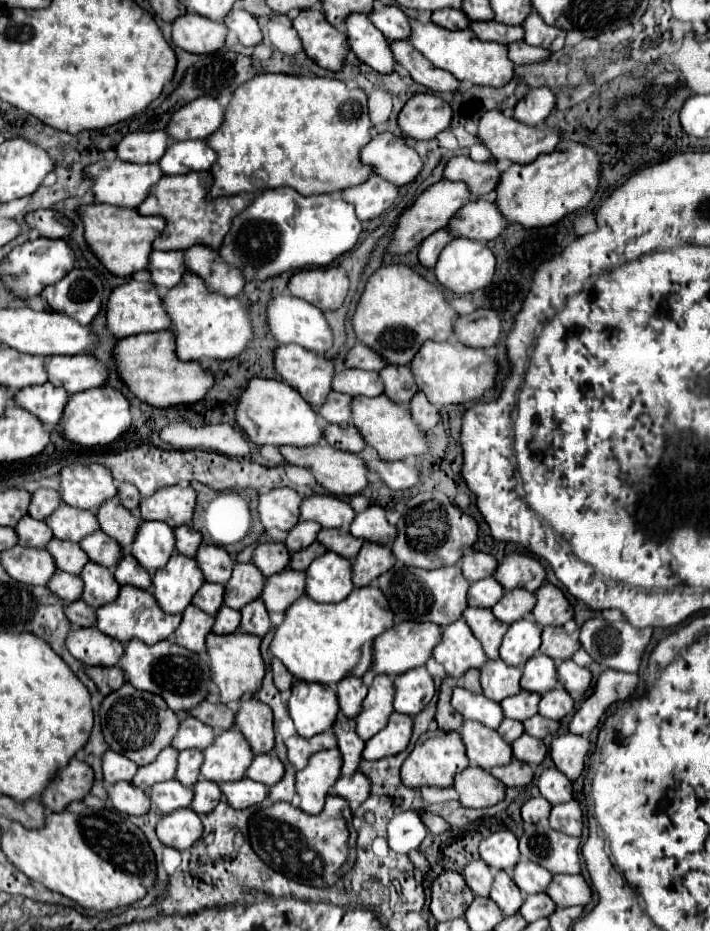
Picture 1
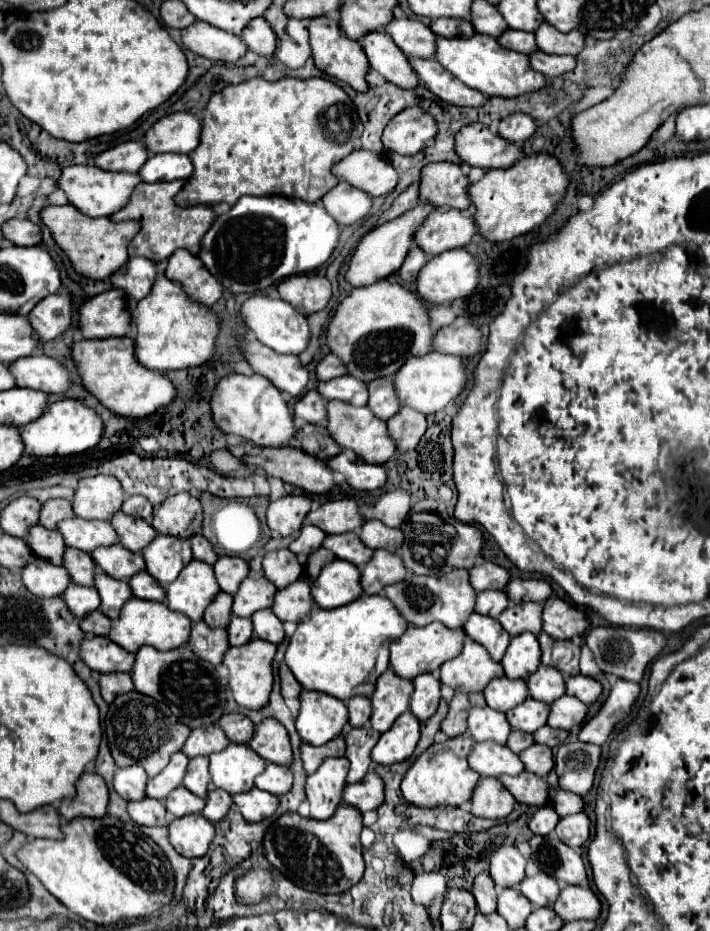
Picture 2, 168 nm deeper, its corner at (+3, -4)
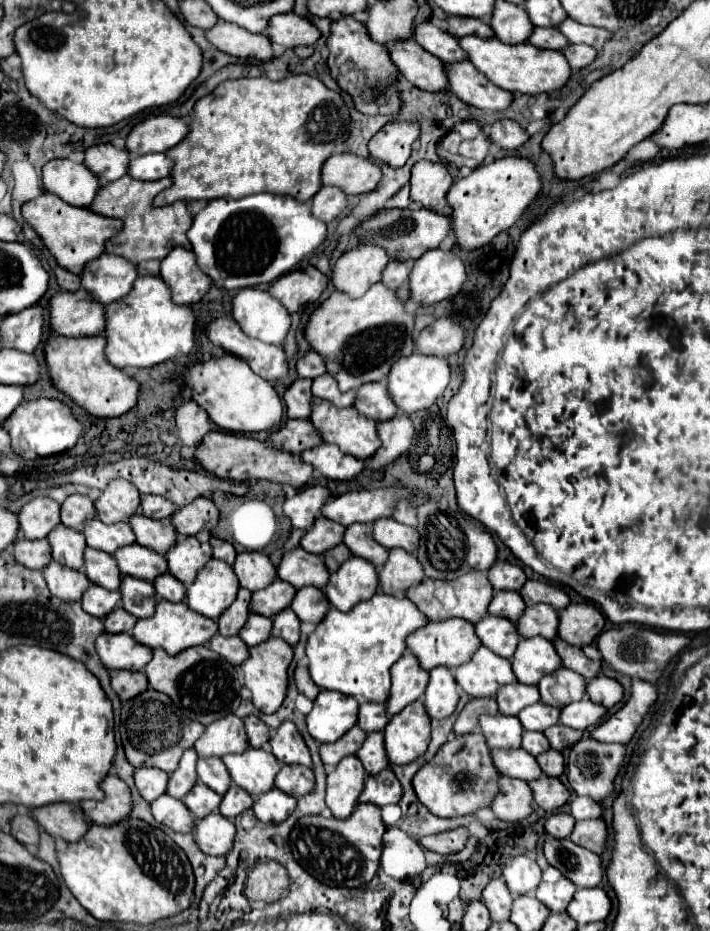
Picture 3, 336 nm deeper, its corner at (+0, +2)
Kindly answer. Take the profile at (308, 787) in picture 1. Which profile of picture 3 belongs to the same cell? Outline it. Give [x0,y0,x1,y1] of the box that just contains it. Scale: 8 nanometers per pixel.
[327,756,365,818]

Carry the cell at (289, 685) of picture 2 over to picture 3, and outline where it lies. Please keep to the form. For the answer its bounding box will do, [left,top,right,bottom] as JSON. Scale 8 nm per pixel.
[295,664,321,700]

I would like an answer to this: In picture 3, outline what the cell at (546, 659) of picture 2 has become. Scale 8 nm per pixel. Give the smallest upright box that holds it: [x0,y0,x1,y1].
[553,638,601,680]

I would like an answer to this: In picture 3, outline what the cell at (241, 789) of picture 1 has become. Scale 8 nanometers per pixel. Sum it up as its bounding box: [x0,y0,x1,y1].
[255,788,297,824]

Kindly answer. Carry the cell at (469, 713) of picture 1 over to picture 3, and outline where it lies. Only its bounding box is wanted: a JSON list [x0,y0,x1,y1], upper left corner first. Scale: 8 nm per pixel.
[481,716,523,748]

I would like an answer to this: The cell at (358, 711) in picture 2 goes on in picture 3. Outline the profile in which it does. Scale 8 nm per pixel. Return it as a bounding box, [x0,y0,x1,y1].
[359,704,389,732]

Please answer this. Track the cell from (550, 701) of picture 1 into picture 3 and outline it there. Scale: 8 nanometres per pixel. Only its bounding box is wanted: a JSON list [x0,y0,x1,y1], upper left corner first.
[561,696,607,730]

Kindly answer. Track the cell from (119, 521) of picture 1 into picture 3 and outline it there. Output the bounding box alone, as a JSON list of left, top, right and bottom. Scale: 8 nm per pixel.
[129,514,177,554]

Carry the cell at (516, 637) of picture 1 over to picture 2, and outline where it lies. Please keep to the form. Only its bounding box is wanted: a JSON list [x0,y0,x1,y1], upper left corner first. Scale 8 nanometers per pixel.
[500,632,540,678]

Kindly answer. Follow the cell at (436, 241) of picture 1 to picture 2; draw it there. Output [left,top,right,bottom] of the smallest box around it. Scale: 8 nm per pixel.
[400,246,428,280]

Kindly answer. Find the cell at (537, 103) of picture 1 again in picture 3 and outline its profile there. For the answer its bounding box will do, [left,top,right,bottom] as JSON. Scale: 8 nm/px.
[487,120,529,150]

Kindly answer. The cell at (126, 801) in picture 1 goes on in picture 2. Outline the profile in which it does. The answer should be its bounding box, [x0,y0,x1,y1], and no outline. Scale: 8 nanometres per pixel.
[126,798,166,826]

